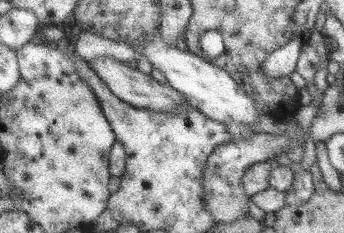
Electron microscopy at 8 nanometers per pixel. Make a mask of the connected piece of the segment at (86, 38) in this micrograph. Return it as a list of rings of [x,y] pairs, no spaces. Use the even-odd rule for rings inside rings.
[[[80,30],[75,41],[76,54],[85,61],[93,61],[98,57],[112,57],[118,62],[128,63],[132,59],[138,59],[137,53],[131,49],[131,45],[125,42],[114,42],[98,33]]]

